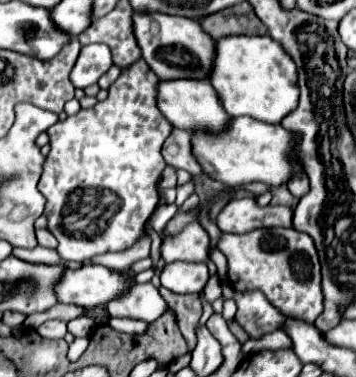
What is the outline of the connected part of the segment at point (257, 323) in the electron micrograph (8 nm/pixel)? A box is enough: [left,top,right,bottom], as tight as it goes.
[224,284,284,338]

